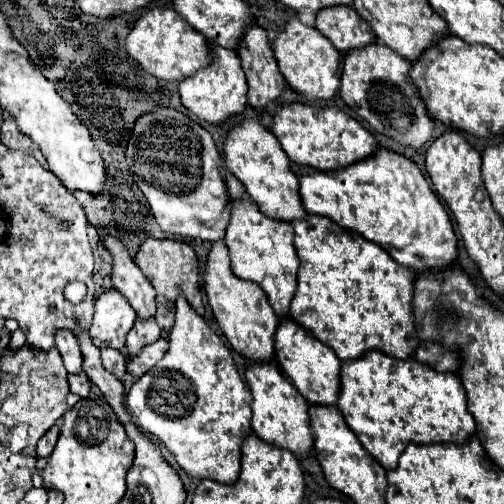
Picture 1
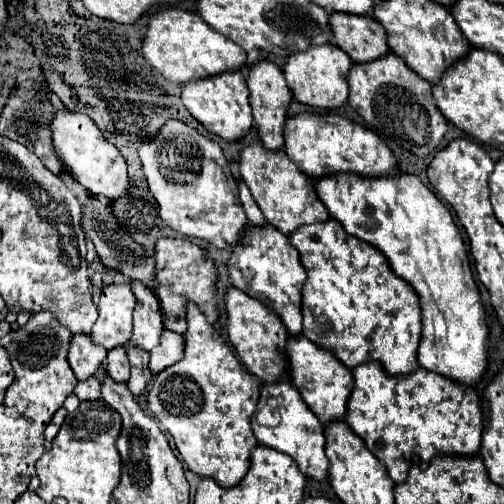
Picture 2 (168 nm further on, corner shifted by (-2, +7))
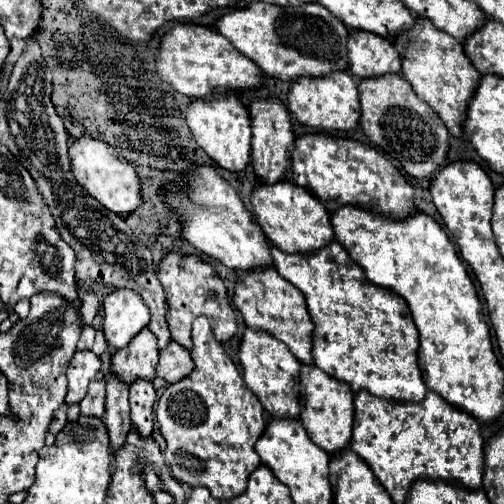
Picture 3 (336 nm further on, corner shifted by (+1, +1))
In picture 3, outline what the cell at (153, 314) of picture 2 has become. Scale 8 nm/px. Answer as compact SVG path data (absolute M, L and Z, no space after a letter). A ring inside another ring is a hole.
M148 329L140 331L128 347L122 347L112 355L112 373L126 385L146 379L152 381L156 377L156 365L158 365L158 351L156 351L156 339L152 339L152 333Z

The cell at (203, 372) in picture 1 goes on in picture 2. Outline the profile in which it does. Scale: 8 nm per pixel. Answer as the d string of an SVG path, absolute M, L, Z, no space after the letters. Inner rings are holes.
M187 303L187 331L183 333L185 339L185 355L175 365L159 371L153 375L153 381L147 389L147 409L155 417L155 421L165 429L181 453L187 467L201 475L213 477L221 487L237 485L247 469L249 469L249 453L257 445L257 439L251 431L251 417L257 409L259 399L259 385L253 381L251 373L241 365L241 361L233 355L231 347L225 339L207 323L205 315L195 303Z

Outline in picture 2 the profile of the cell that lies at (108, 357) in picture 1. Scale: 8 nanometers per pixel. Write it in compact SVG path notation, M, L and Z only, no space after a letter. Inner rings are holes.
M125 347L107 351L107 371L115 381L127 381L129 379L129 361Z

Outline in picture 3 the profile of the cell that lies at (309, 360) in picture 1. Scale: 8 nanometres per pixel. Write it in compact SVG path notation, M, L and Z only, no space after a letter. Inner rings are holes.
M302 365L300 395L302 395L300 421L312 443L322 447L328 455L344 451L352 439L352 419L354 419L354 393L350 391L350 387L326 375L314 365Z

